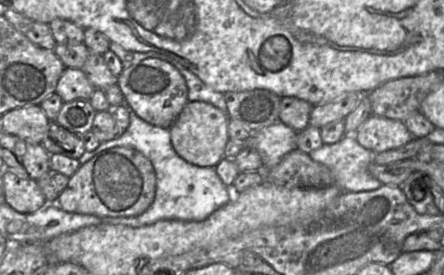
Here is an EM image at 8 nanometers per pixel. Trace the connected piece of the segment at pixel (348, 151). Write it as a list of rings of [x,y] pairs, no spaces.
[[[345,134],[335,143],[323,143],[309,155],[331,170],[334,184],[341,191],[368,191],[382,185],[368,170],[374,161],[374,152],[360,145],[354,134]]]

